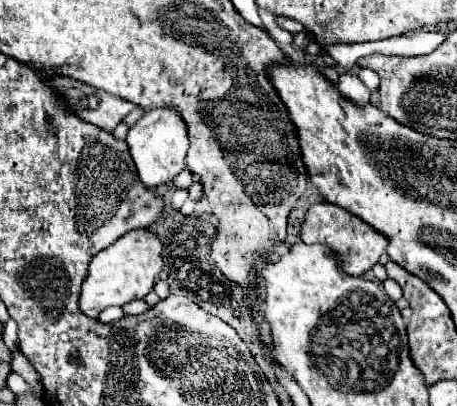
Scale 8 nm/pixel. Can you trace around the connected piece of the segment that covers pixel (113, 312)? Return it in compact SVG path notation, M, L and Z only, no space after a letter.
M111 306L105 310L105 312L101 312L101 316L99 316L99 320L102 323L110 323L116 320L119 320L124 316L122 307Z

